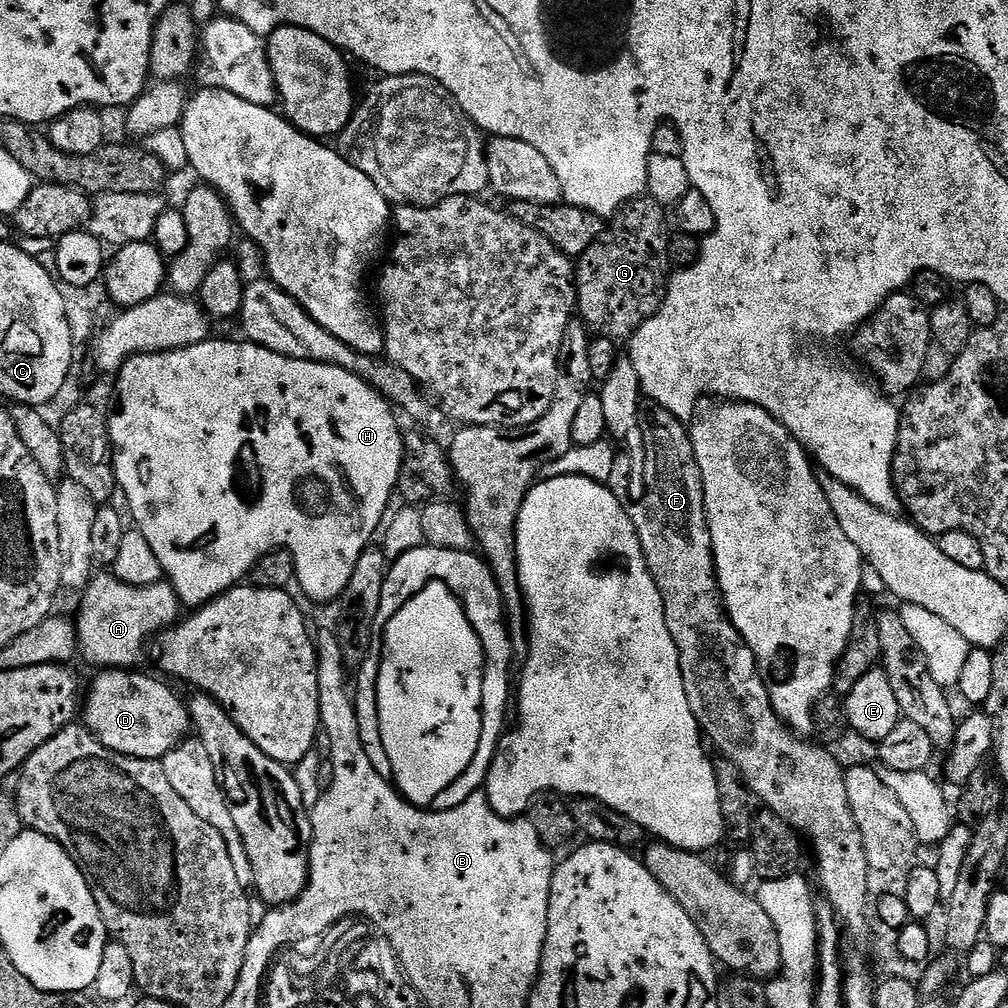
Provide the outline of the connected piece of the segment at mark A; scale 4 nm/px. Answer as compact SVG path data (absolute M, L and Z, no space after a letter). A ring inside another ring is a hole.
M104 570L93 575L88 587L83 589L80 600L80 613L74 616L74 623L79 644L79 655L97 664L100 670L132 670L144 656L144 647L148 639L159 637L160 633L173 627L181 619L182 605L176 589L167 582L151 584L150 586L130 586L122 582L111 571Z

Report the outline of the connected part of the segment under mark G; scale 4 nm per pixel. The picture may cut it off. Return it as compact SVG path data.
M637 196L611 217L604 235L575 261L578 314L593 337L605 336L617 342L631 341L632 335L662 306L674 271L668 253L668 216L666 209L651 196Z

